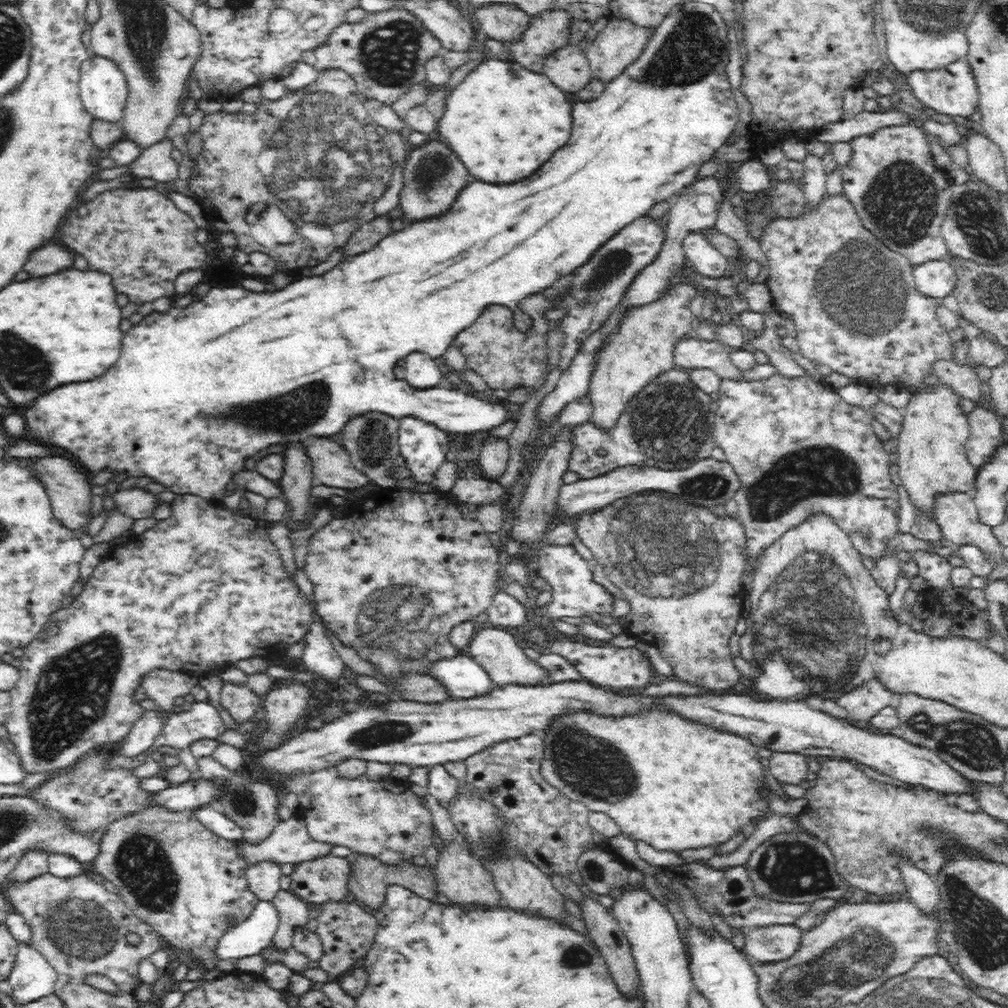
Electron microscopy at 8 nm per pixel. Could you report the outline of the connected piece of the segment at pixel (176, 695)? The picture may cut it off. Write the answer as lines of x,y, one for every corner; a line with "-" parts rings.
158,667
141,676
139,689
161,710
169,712
197,684
198,679
180,670

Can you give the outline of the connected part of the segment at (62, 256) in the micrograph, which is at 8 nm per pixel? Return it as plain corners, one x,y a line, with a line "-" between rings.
42,246
40,250
34,250
28,256
28,262
24,264
24,272
38,278
38,276
46,276
68,266
72,266
70,252
62,250
60,246

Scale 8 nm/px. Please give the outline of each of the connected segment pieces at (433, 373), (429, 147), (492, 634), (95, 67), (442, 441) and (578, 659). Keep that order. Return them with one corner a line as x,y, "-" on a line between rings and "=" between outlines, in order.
411,352
404,359
406,377
404,382
410,388
423,392
428,388
437,387
442,380
442,372
438,369
434,357
423,352
=
431,135
414,150
409,150
408,160
402,167
404,186
400,192
400,208
405,223
436,216
452,204
460,189
468,184
466,168
452,156
446,145
=
480,625
469,640
466,650
472,660
475,660
490,675
492,682
498,687
507,684
538,685
542,679
545,679
545,672
537,666
536,661
524,654
510,629
=
100,56
88,58
80,68
80,98
94,120
116,124
124,114
127,82
123,72
=
408,417
399,419
400,454
416,482
432,484
438,468
446,462
450,441
446,433
=
554,640
549,652
558,654
576,666
582,676
600,687
614,690
634,690
646,688
652,677
652,665
647,655
636,647
610,648
609,646
590,646
589,644
572,643
569,640

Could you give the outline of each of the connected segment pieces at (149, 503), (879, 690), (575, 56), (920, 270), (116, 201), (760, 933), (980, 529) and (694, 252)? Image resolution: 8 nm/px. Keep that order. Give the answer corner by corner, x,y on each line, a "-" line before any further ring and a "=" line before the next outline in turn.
142,488
118,490
113,496
114,510
132,520
151,517
159,505
156,495
=
872,679
838,696
834,702
848,712
849,721
868,722
872,716
876,716
886,706
895,707
898,699
899,694
886,687
886,683
880,679
=
575,45
550,55
543,66
546,75
558,88
564,92
580,92
593,77
589,60
583,51
=
940,259
914,265
912,275
916,288
930,298
942,300
957,284
954,268
=
114,188
99,193
88,202
81,202
60,226
60,238
79,254
84,254
88,268
100,268
112,274
116,292
128,294
137,306
156,301
161,297
172,298
175,293
174,280
181,274
202,267
207,256
196,242
198,226
188,213
178,209
165,193
152,188
=
794,924
747,929
745,953
757,963
772,964
792,958
802,944
804,930
=
960,491
937,493
934,495
931,510
932,517
940,527
940,531
942,531
941,534
943,535
945,543
980,546
980,548
984,549
996,562
1004,561
1001,556
1001,548
999,547
998,541
992,536
991,528
981,524
979,521
973,493
=
690,232
682,240
682,253
687,266
694,266
698,274
718,279
724,277
729,268
728,258
724,257
701,232

